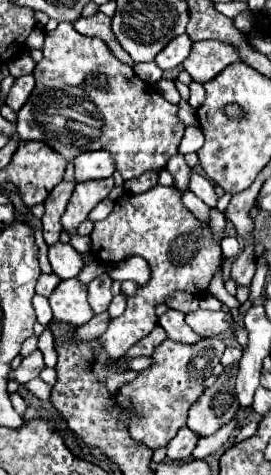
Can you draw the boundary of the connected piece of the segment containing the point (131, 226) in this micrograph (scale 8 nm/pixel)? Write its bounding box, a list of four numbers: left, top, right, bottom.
[91,184,223,358]

